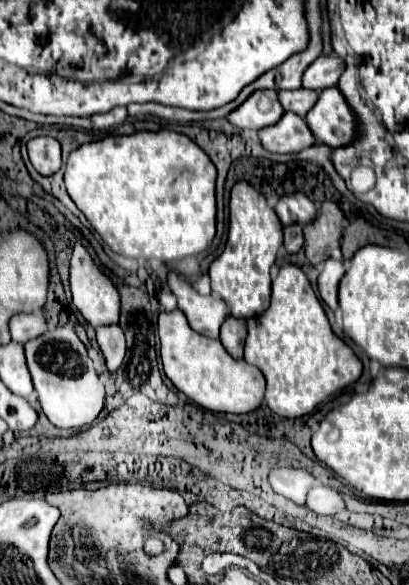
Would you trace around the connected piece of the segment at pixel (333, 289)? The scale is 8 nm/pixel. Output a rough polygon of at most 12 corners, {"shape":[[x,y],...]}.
{"shape":[[327,259],[317,279],[321,299],[339,309],[343,263]]}

